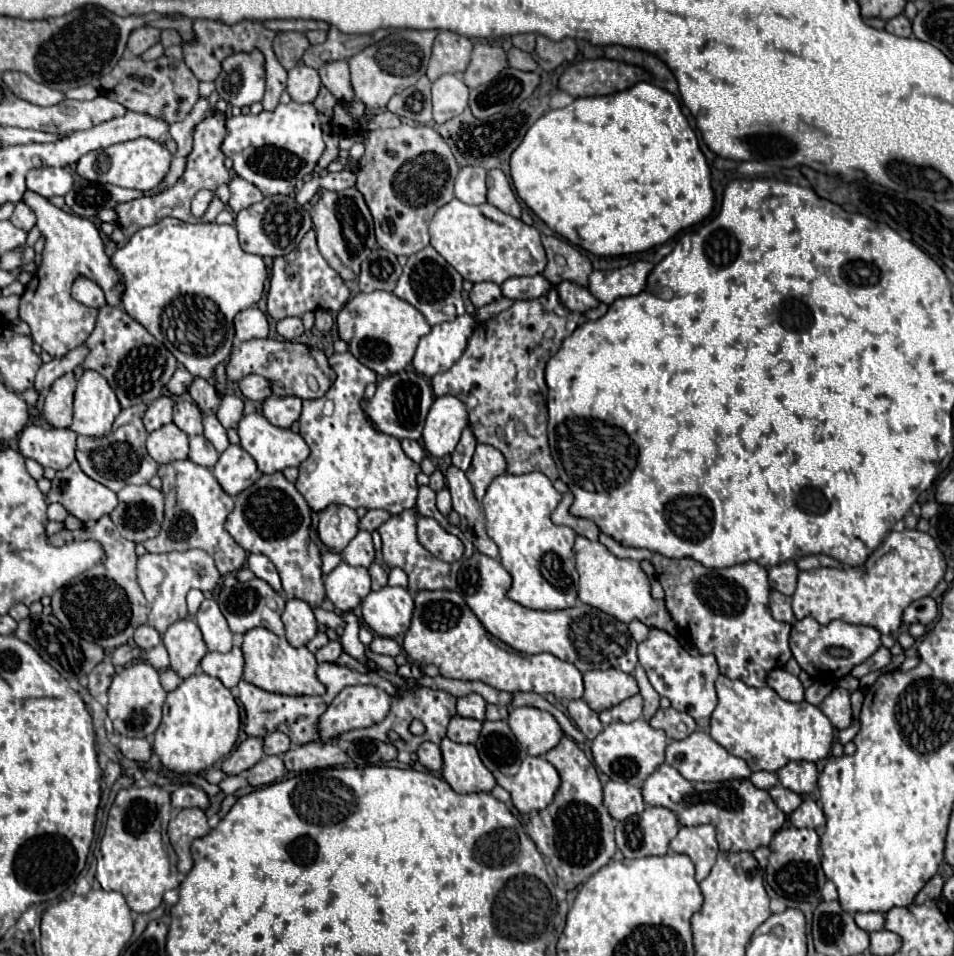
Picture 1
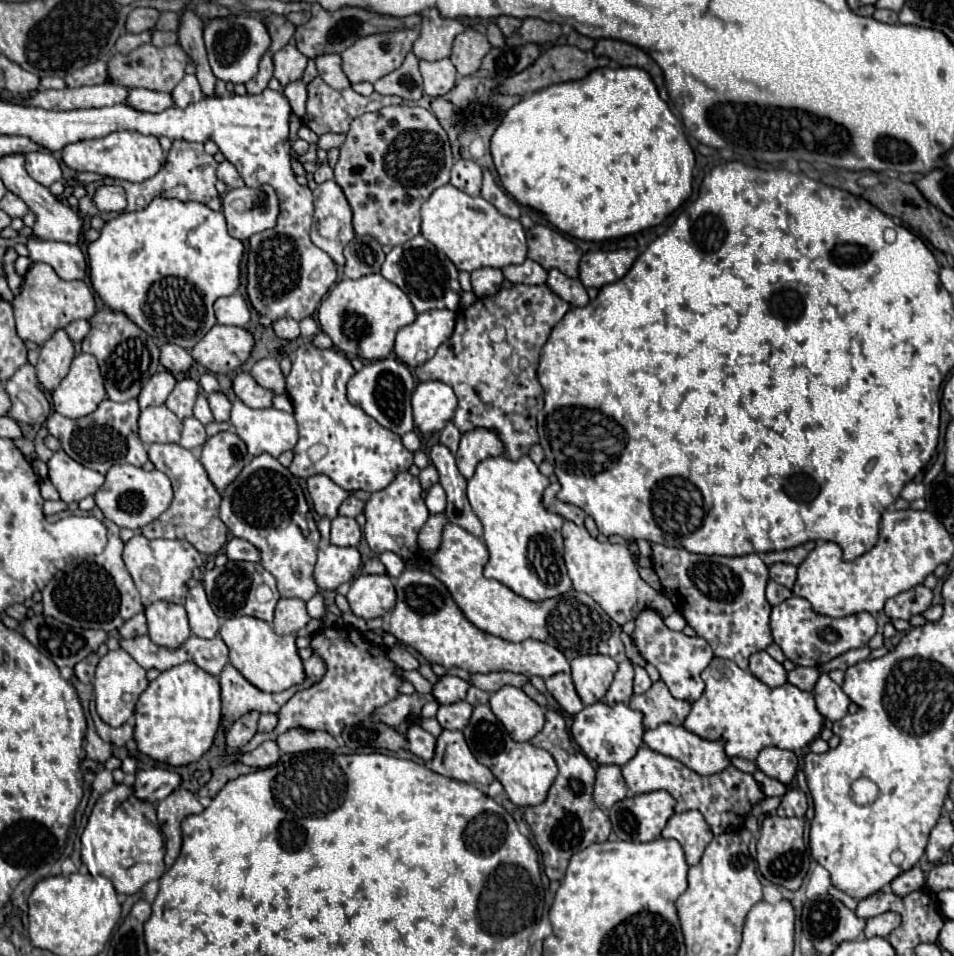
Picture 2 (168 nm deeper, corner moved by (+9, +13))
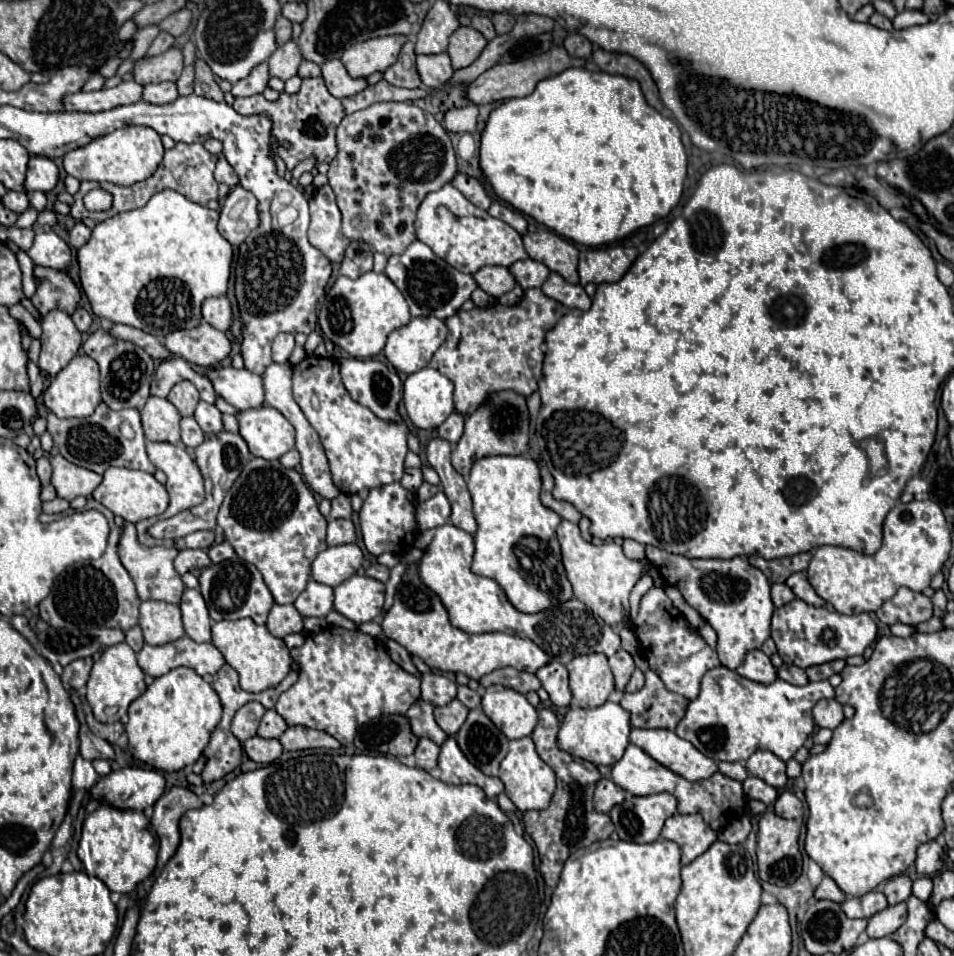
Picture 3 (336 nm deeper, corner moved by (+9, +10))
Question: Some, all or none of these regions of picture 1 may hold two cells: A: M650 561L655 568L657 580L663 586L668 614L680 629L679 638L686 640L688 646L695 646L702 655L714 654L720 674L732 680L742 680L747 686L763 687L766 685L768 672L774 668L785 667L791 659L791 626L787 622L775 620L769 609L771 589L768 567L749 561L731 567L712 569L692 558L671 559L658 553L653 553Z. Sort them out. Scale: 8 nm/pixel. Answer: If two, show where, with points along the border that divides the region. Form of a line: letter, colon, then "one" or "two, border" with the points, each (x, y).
A: one

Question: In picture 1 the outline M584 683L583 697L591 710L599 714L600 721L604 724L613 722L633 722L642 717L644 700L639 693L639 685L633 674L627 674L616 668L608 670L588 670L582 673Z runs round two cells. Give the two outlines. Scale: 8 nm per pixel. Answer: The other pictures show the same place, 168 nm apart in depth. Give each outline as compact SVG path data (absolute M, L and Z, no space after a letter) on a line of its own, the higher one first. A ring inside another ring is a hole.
M616 668L588 670L582 673L583 697L591 710L599 713L617 706L626 698L639 693L639 685L633 674Z
M641 693L626 698L617 706L613 706L608 710L599 712L599 719L604 724L611 724L613 722L633 722L642 717L642 708L644 707L644 700Z

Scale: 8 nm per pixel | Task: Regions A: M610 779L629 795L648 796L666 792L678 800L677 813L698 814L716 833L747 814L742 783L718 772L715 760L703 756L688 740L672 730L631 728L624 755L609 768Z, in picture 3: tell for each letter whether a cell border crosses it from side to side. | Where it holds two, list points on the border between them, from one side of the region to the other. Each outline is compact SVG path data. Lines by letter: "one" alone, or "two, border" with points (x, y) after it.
A: two, border (629, 743), (637, 745), (658, 762), (692, 781), (704, 779), (717, 772)

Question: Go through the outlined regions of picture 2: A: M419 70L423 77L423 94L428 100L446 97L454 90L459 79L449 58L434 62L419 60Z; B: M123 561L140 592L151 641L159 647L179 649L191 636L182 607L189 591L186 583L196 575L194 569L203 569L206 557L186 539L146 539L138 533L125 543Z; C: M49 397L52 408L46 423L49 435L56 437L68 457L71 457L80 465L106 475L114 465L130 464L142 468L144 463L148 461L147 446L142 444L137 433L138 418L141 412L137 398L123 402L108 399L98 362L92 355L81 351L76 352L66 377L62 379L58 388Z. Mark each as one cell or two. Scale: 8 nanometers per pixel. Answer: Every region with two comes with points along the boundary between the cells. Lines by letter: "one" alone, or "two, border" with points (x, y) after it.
A: one
B: two, border (181, 605), (166, 600), (156, 600), (144, 607)
C: two, border (106, 398), (88, 415), (79, 418), (69, 418), (59, 412), (52, 411)

